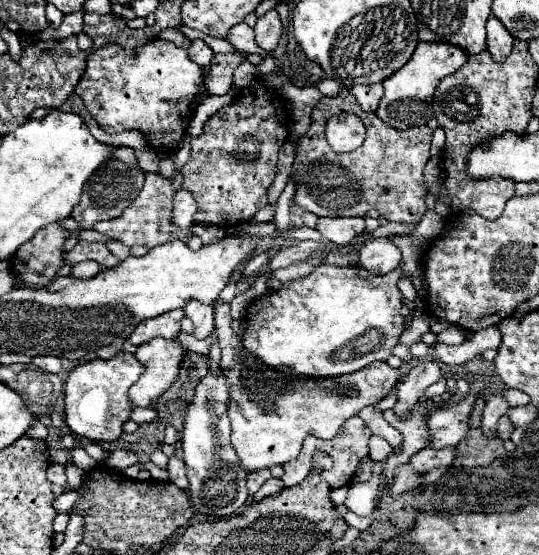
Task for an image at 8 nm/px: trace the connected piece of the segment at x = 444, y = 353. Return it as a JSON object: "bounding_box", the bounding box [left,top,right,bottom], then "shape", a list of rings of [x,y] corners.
{"bounding_box":[435,327,501,365],"shape":[[[491,327],[491,329],[483,329],[483,331],[474,333],[470,340],[467,339],[462,344],[455,345],[455,347],[437,343],[435,353],[437,353],[439,361],[443,361],[447,365],[461,365],[461,363],[467,363],[473,357],[481,355],[485,349],[499,347],[499,343],[501,343],[499,329]]]}

